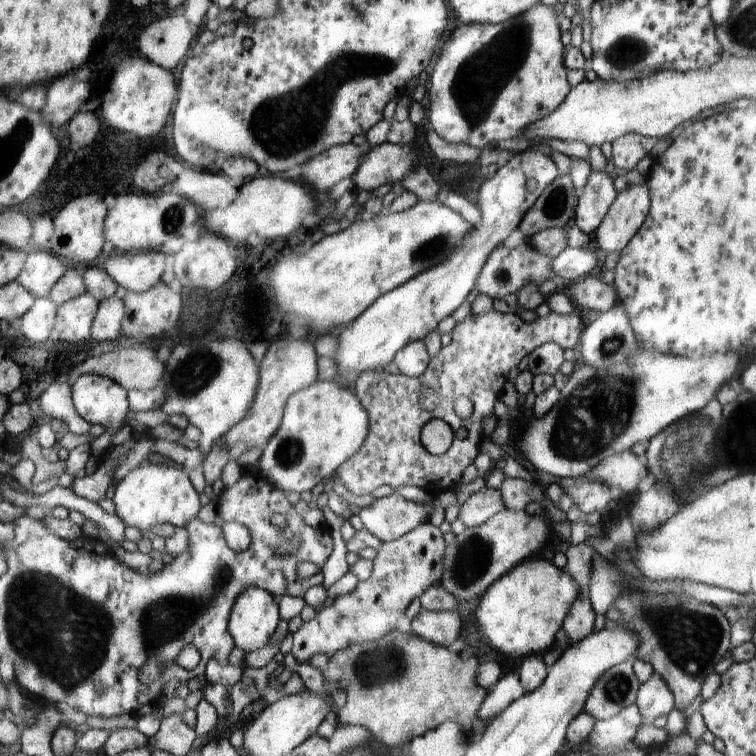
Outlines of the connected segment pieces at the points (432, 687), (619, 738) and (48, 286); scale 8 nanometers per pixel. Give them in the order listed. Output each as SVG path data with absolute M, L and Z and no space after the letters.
M397 629L385 634L380 640L356 643L339 650L330 658L323 678L328 680L328 684L333 682L337 684L337 688L346 692L344 707L335 708L340 726L363 726L373 734L375 740L397 748L403 748L406 741L411 742L414 736L422 736L424 732L428 732L428 726L430 730L440 726L444 720L454 720L464 726L464 730L468 730L487 694L482 686L476 684L478 660L470 658L464 662L458 656L448 652L447 647L425 641L412 632L403 633Z
M631 704L612 718L596 721L589 736L590 743L605 753L610 751L610 746L622 746L630 742L642 722L640 713L637 704Z
M38 251L29 255L27 267L19 276L19 281L37 298L50 297L54 287L67 275L70 266L54 253Z

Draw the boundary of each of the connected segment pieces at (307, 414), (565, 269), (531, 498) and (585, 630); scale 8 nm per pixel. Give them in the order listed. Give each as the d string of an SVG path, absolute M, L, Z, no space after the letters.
M317 380L310 387L296 391L287 400L286 410L283 412L283 422L274 438L267 443L258 459L257 474L262 476L272 486L282 492L298 492L310 495L310 491L320 480L332 476L332 472L346 463L360 446L368 434L368 415L363 406L358 402L359 397L348 390L348 384L341 380Z
M566 247L558 256L552 258L551 267L560 279L575 283L585 277L590 270L601 263L601 256L588 248Z
M504 479L499 491L502 495L505 508L513 511L524 511L530 502L541 503L546 498L543 494L543 488L538 482L530 483L524 479Z
M580 591L578 598L571 607L570 614L564 623L564 630L571 642L576 643L592 632L594 628L594 612L592 612L592 603L589 597L589 591Z

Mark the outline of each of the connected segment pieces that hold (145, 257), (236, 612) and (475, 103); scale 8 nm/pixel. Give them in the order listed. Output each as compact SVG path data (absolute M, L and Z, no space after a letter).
M115 252L104 258L100 265L128 291L145 293L151 291L164 274L164 255L162 252L124 252L120 256Z
M248 587L236 597L234 601L229 621L228 632L234 637L235 646L241 648L245 653L259 651L266 647L266 642L274 634L278 626L278 606L272 598L272 594L266 589L258 587Z
M540 3L503 23L474 22L455 28L445 42L430 78L428 120L434 132L446 142L482 150L522 135L532 123L556 111L565 102L566 94L571 92L562 64L565 56L558 24L554 6Z

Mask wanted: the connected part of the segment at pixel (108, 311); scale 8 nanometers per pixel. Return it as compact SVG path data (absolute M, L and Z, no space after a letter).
M114 295L101 302L96 320L94 321L93 338L104 340L118 340L122 336L122 322L126 316L125 299Z

